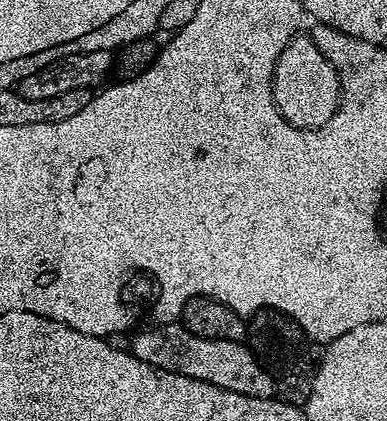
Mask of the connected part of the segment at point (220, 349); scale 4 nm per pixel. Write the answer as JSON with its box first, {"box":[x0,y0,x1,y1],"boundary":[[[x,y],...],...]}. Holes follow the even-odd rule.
{"box":[130,329,251,390],"boundary":[[[145,329],[131,343],[130,350],[143,363],[148,363],[164,373],[201,380],[223,390],[232,390],[235,385],[234,379],[240,375],[249,375],[251,371],[245,346],[237,341],[234,344],[196,342],[195,339],[175,335],[175,331],[152,332]],[[195,371],[199,371],[199,375],[195,376]]]}

